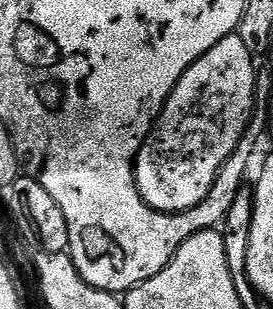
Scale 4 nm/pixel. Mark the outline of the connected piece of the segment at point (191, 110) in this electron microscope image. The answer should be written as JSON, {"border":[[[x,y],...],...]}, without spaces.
{"border":[[[234,33],[188,67],[134,160],[136,185],[149,207],[165,214],[181,214],[206,199],[219,169],[237,151],[256,110],[255,63],[241,35]]]}

